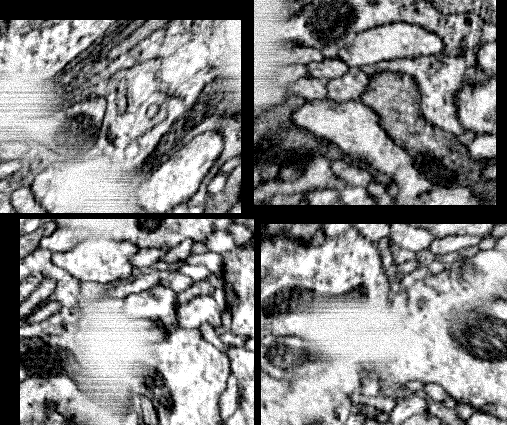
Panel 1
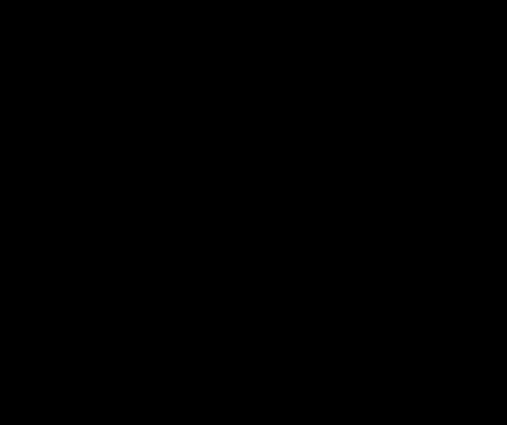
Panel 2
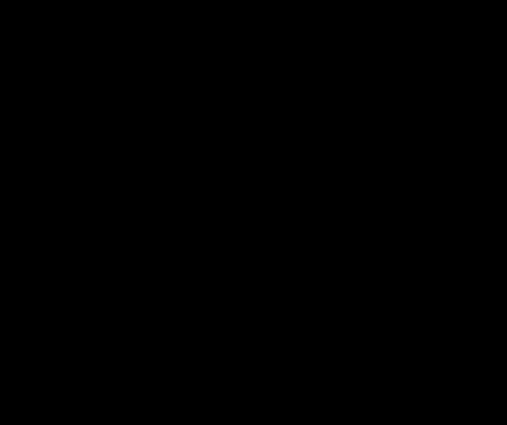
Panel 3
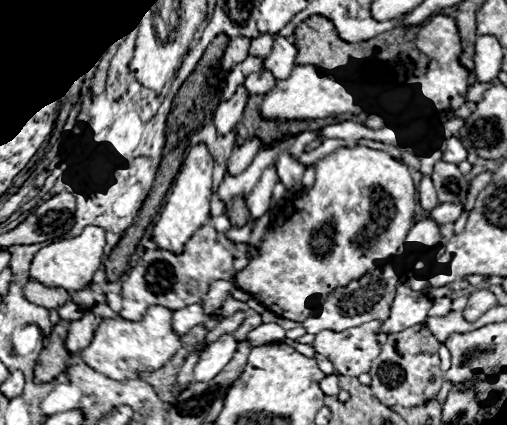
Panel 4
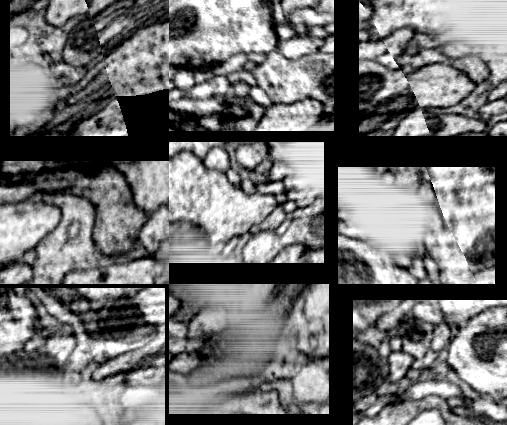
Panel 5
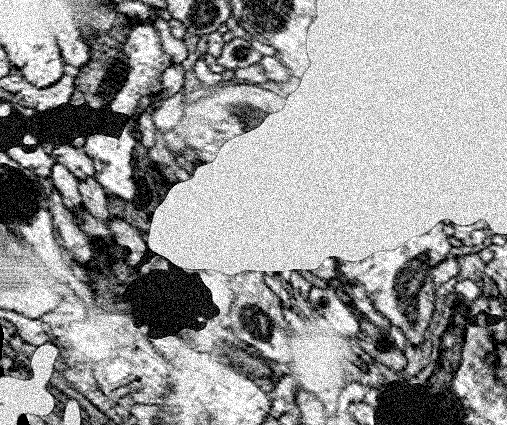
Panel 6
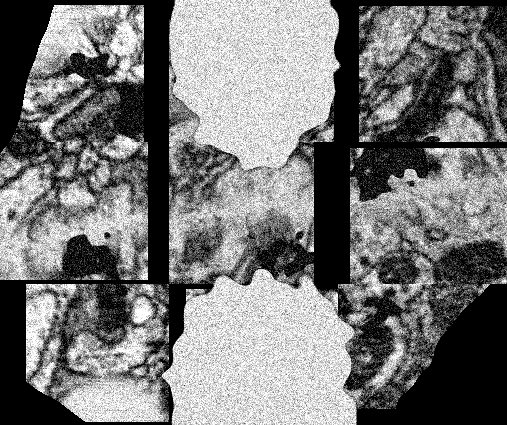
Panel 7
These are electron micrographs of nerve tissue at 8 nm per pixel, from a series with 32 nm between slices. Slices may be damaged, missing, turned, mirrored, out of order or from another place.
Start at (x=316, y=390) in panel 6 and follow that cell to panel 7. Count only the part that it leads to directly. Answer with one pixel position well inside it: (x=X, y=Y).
(x=390, y=32)

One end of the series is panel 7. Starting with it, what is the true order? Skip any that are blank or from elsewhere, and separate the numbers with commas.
7, 5, 4, 1, 6

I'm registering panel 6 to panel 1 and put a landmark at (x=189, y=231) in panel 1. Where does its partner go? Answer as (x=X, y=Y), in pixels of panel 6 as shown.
(x=255, y=276)

